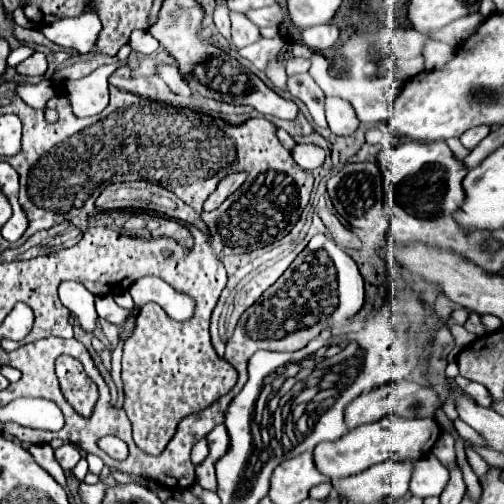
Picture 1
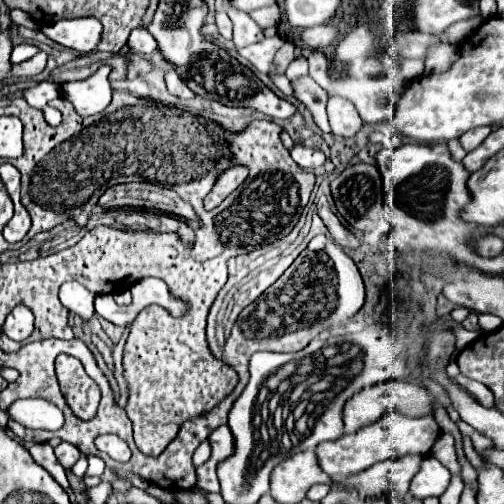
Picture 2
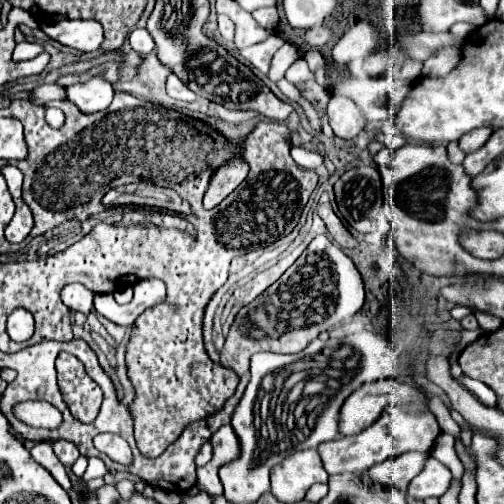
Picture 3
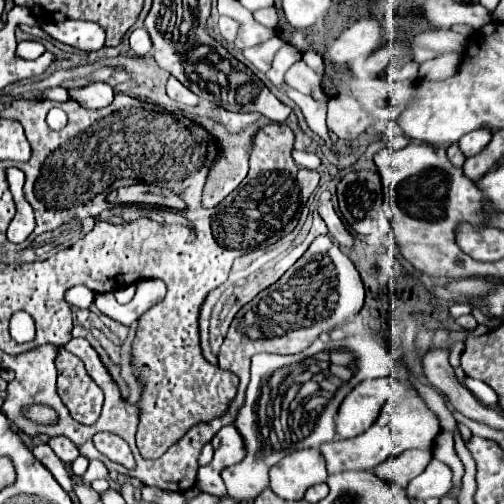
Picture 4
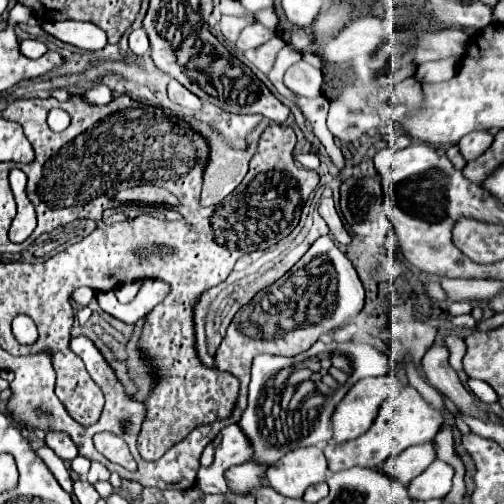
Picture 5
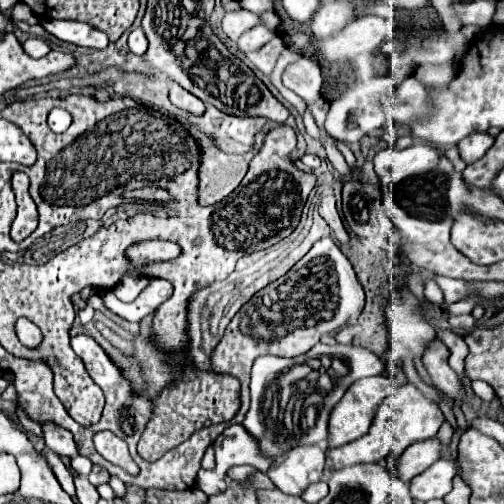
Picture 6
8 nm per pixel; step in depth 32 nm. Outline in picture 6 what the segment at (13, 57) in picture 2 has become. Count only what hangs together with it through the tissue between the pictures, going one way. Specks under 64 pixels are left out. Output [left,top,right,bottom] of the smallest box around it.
[22,38,50,58]

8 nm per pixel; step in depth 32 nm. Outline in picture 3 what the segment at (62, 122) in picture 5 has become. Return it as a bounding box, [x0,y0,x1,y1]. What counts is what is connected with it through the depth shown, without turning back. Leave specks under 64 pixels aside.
[45,107,65,129]

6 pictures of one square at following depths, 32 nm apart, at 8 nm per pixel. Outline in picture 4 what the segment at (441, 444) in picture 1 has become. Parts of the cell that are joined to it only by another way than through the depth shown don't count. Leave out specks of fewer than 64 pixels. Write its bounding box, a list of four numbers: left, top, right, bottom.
[434,432,464,496]

